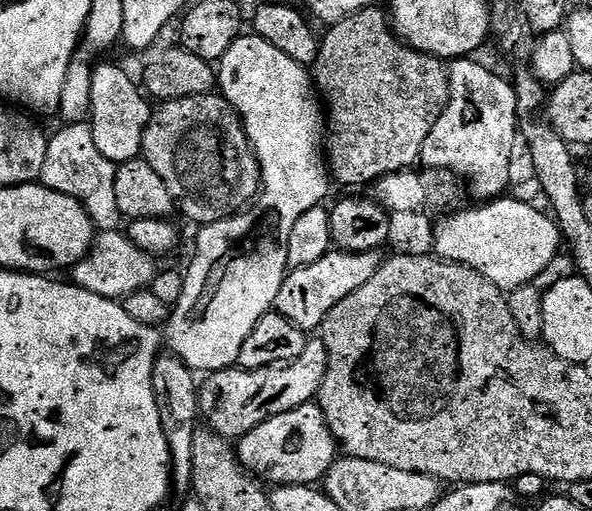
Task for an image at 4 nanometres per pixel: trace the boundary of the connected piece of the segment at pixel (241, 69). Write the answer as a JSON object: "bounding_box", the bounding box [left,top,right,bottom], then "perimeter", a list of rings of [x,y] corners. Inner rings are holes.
{"bounding_box":[164,35,332,374],"perimeter":[[[243,35],[236,39],[236,43],[232,43],[232,47],[228,47],[228,51],[222,57],[221,61],[216,65],[216,85],[220,90],[221,96],[233,109],[238,112],[239,118],[244,122],[246,130],[246,139],[250,142],[254,153],[258,157],[258,165],[262,168],[262,180],[260,184],[260,192],[256,200],[241,213],[224,219],[220,223],[212,223],[211,225],[203,225],[197,230],[198,242],[195,243],[194,258],[190,261],[190,266],[185,266],[184,272],[184,295],[180,295],[178,304],[173,306],[170,311],[170,320],[165,322],[164,330],[170,336],[169,352],[173,356],[179,357],[188,368],[201,371],[206,369],[207,374],[215,373],[221,369],[233,369],[238,365],[240,359],[240,347],[244,347],[244,339],[248,339],[248,335],[252,335],[252,327],[256,327],[256,323],[260,323],[260,319],[265,313],[271,312],[276,303],[276,295],[280,295],[280,287],[284,283],[287,272],[290,269],[288,263],[288,239],[292,235],[292,227],[296,223],[296,219],[300,219],[300,215],[304,215],[304,211],[315,211],[319,208],[318,204],[325,199],[330,193],[330,185],[332,186],[332,174],[328,168],[328,158],[324,152],[324,138],[328,133],[328,121],[324,116],[324,105],[320,100],[320,94],[316,88],[315,82],[312,80],[311,74],[308,72],[307,66],[294,62],[288,55],[280,51],[279,47],[268,43],[264,38],[257,35]]]}

